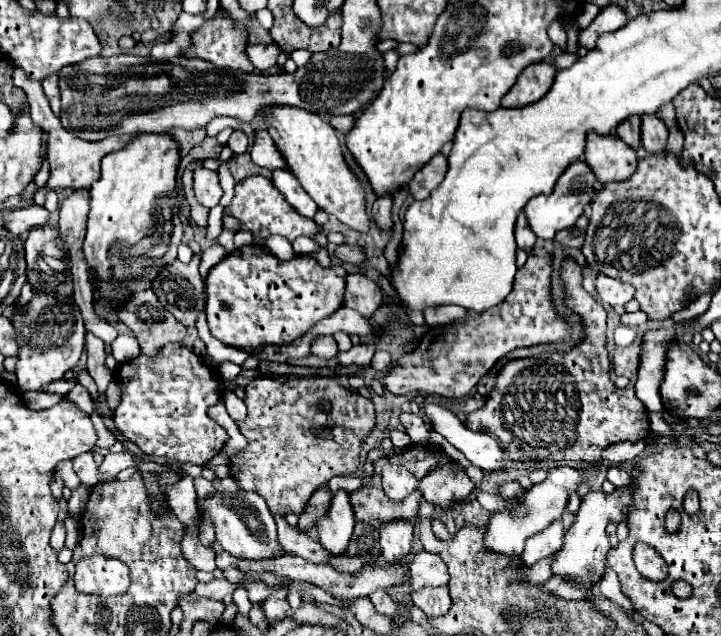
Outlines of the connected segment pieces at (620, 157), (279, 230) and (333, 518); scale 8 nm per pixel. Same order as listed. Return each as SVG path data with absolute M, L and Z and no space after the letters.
M588 134L584 160L602 184L624 182L636 172L638 166L636 152L616 136Z
M248 176L240 184L236 184L236 194L232 198L232 204L224 208L224 214L232 214L242 222L242 230L250 230L258 238L268 238L274 234L284 236L286 240L294 242L298 236L308 236L316 238L320 232L320 226L312 218L304 218L302 214L296 214L292 206L288 206L288 200L272 186L272 180L264 176Z
M338 490L330 502L328 514L316 522L320 544L334 556L344 554L354 532L354 510L350 504L350 492Z

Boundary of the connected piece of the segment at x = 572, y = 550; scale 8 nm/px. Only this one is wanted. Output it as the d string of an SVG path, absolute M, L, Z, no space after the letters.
M628 470L628 474L630 474L630 484L616 488L612 494L588 492L582 498L582 504L580 504L580 510L574 518L574 524L566 532L564 546L556 552L556 560L552 562L554 574L566 576L566 578L576 578L586 586L590 586L602 578L604 568L606 568L606 554L610 550L610 540L608 540L604 528L608 526L608 522L614 522L616 518L626 518L628 508L634 502L636 474L634 474L634 470Z

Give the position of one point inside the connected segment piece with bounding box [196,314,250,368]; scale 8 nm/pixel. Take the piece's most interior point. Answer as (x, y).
(215, 350)

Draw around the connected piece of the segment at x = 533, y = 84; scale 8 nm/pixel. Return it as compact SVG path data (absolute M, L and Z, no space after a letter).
M536 62L534 66L528 66L520 74L512 90L502 98L502 106L520 108L540 100L550 90L554 82L554 74L556 74L556 68L548 62Z

